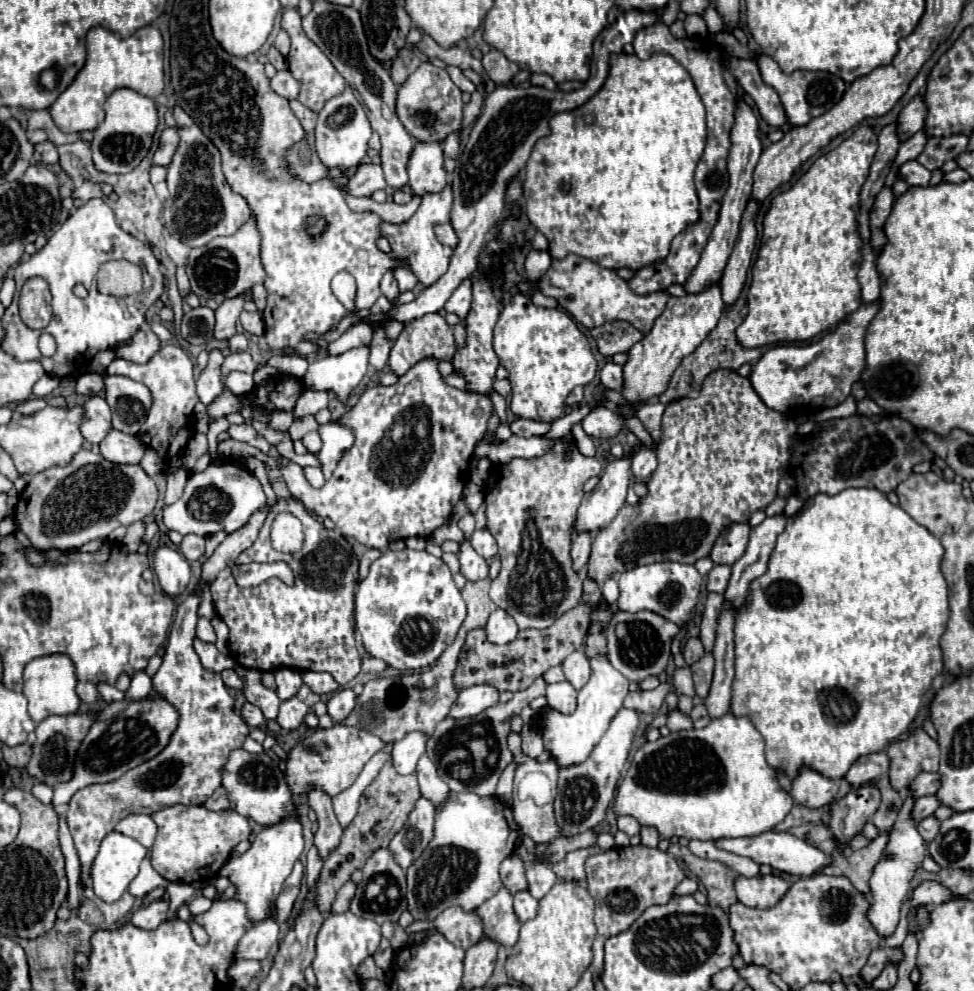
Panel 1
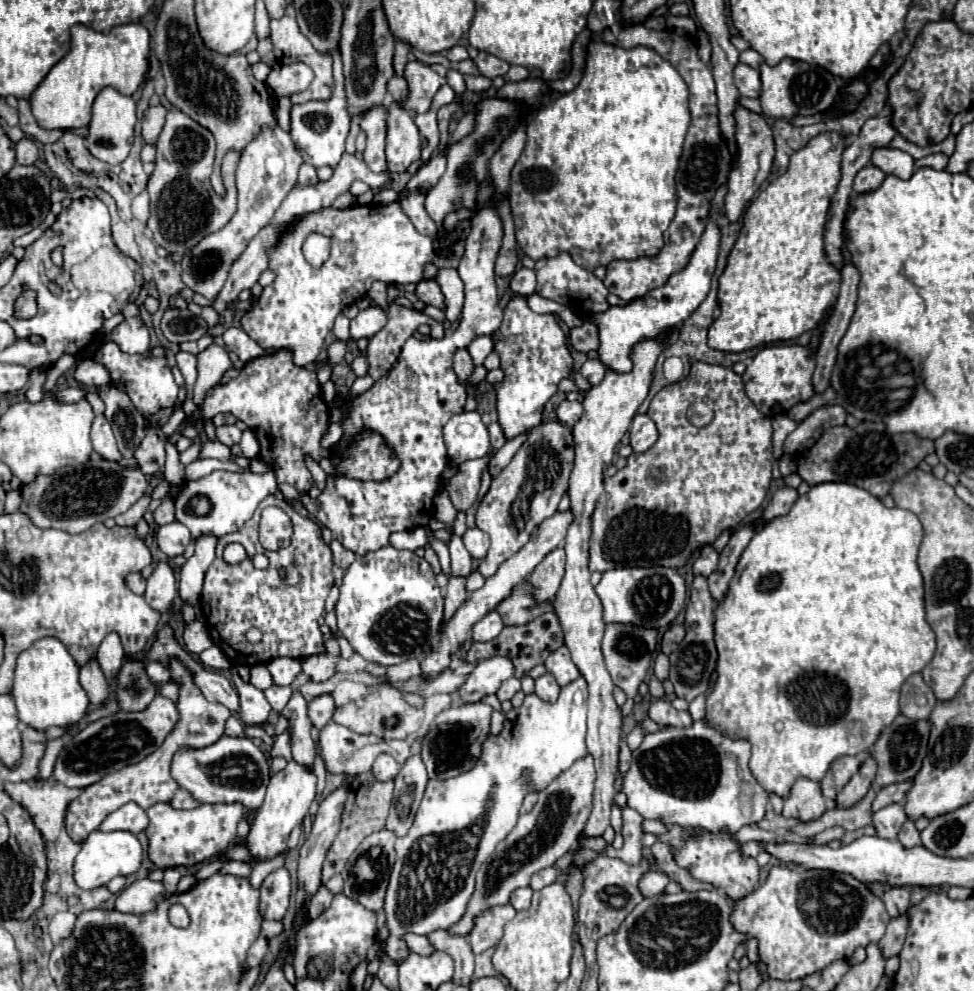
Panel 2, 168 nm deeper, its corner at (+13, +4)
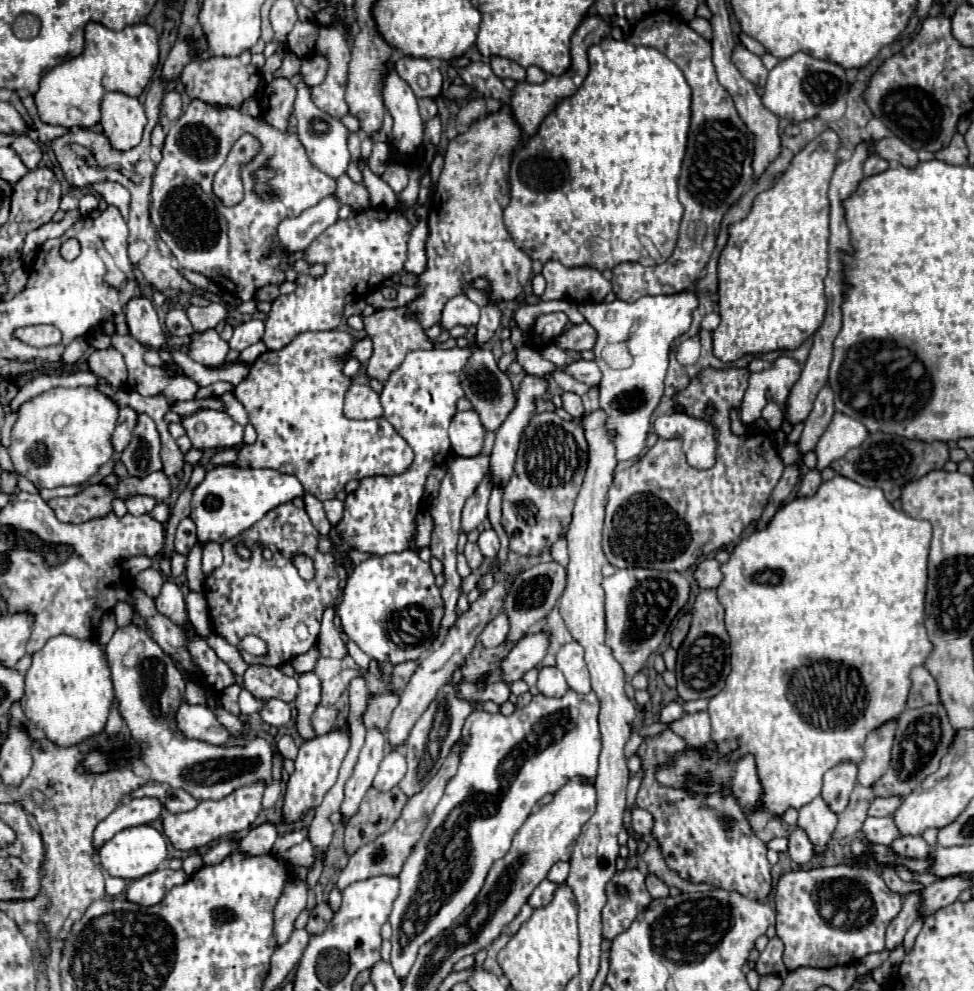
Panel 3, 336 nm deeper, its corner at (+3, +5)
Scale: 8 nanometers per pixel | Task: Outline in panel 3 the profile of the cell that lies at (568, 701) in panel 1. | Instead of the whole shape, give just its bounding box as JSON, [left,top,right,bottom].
[536,668,568,698]

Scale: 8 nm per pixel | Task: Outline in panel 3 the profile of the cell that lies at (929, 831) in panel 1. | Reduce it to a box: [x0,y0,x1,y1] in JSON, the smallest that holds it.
[890,836,930,858]

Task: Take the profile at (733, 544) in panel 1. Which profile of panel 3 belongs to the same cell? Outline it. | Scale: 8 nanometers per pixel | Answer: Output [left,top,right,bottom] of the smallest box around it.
[696,558,722,588]

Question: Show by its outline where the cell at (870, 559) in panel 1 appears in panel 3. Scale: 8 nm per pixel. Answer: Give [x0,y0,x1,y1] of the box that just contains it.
[708,476,932,816]

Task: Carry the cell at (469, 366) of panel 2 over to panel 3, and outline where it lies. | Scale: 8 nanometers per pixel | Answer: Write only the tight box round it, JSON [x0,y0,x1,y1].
[460,348,516,432]

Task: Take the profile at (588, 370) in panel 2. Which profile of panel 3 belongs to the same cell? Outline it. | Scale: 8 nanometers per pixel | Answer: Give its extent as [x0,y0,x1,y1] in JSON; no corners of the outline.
[566,360,602,386]

